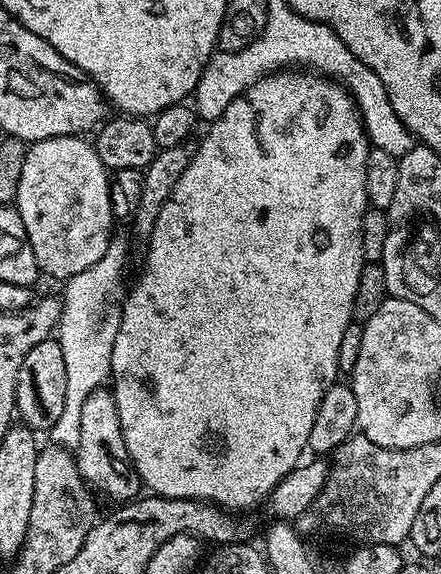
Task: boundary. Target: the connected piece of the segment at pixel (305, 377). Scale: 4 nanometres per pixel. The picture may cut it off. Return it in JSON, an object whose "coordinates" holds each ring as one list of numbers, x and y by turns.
{"coordinates":[[278,71,269,73,266,77,261,77,252,85,247,87,232,101,223,111,223,115,218,121,212,122,208,126,205,138,201,141,201,146,197,150,192,150,186,170,175,183,170,197,163,203,159,217,155,220,155,227,150,235,145,253,145,270,141,273,141,278,133,285,133,290,129,293,129,298,125,301,125,306,119,312,117,323,117,334,115,343,111,351,111,392,115,399,115,407,119,411,119,427,123,431,123,443,129,452,129,459,133,462,133,468,138,477,141,478,142,486,150,494,159,497,191,497,198,501,216,503,229,511,237,509,249,509,252,505,257,505,261,500,268,498,273,489,293,468,302,464,304,454,309,447,309,436,311,435,311,423,315,423,315,411,319,411,319,403,323,399,325,392,338,380,339,370,339,342,343,340,343,331,353,321,353,304,355,303,355,287,359,287,359,275,363,271,366,259,363,255,363,215,370,209,367,199,367,155,371,148,369,137,365,133,365,124,361,121,361,112,357,110,356,100,349,94,349,90,344,85,326,77,316,71]]}

